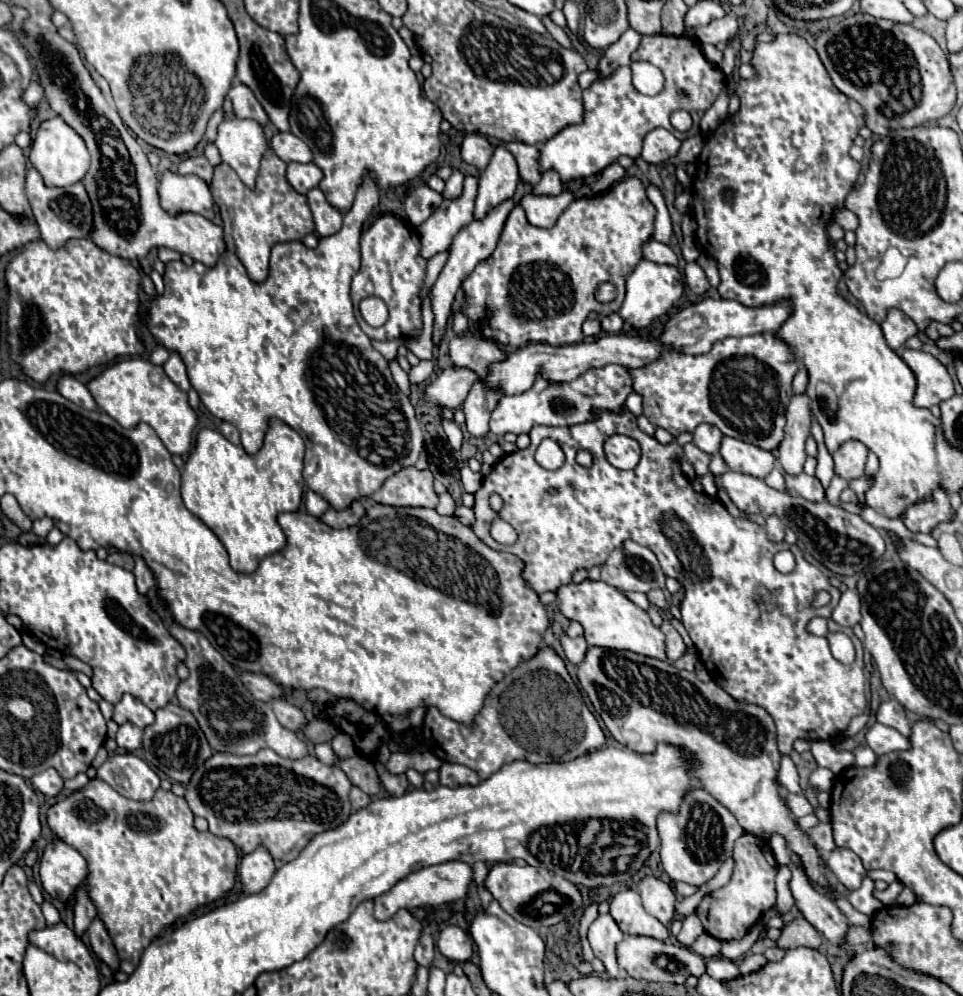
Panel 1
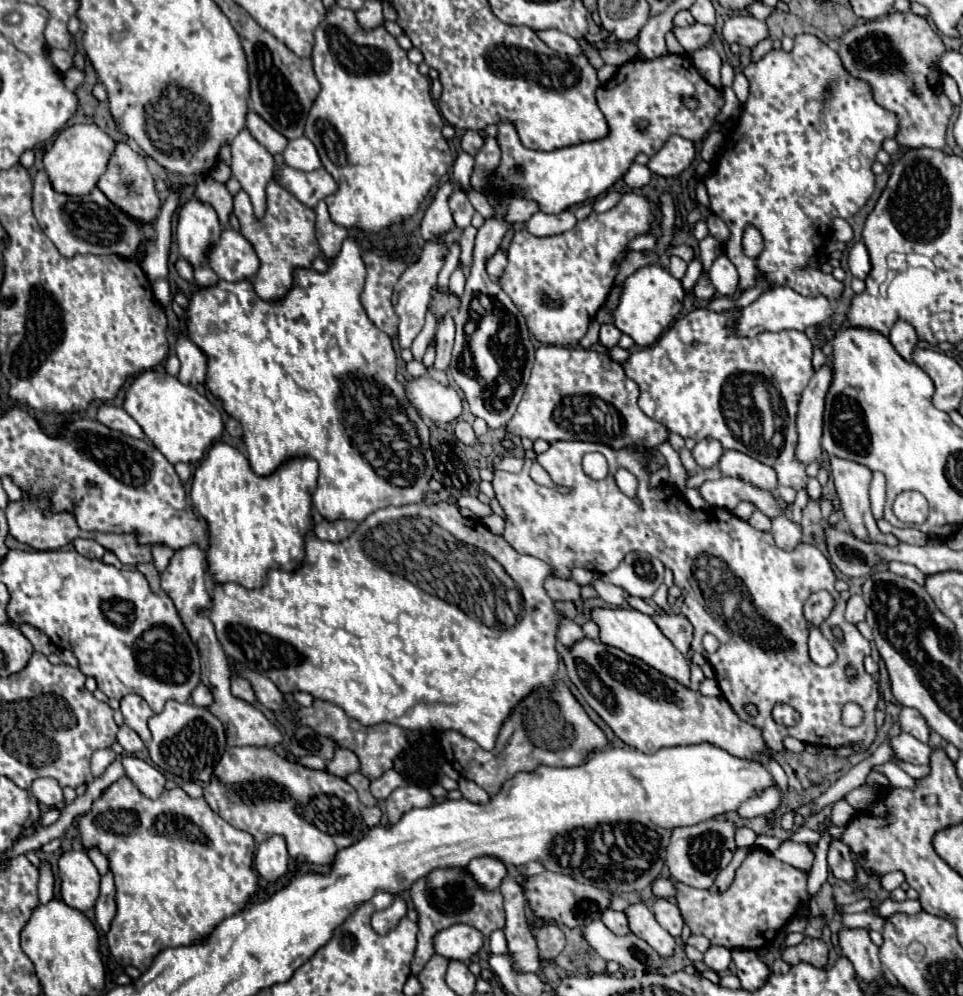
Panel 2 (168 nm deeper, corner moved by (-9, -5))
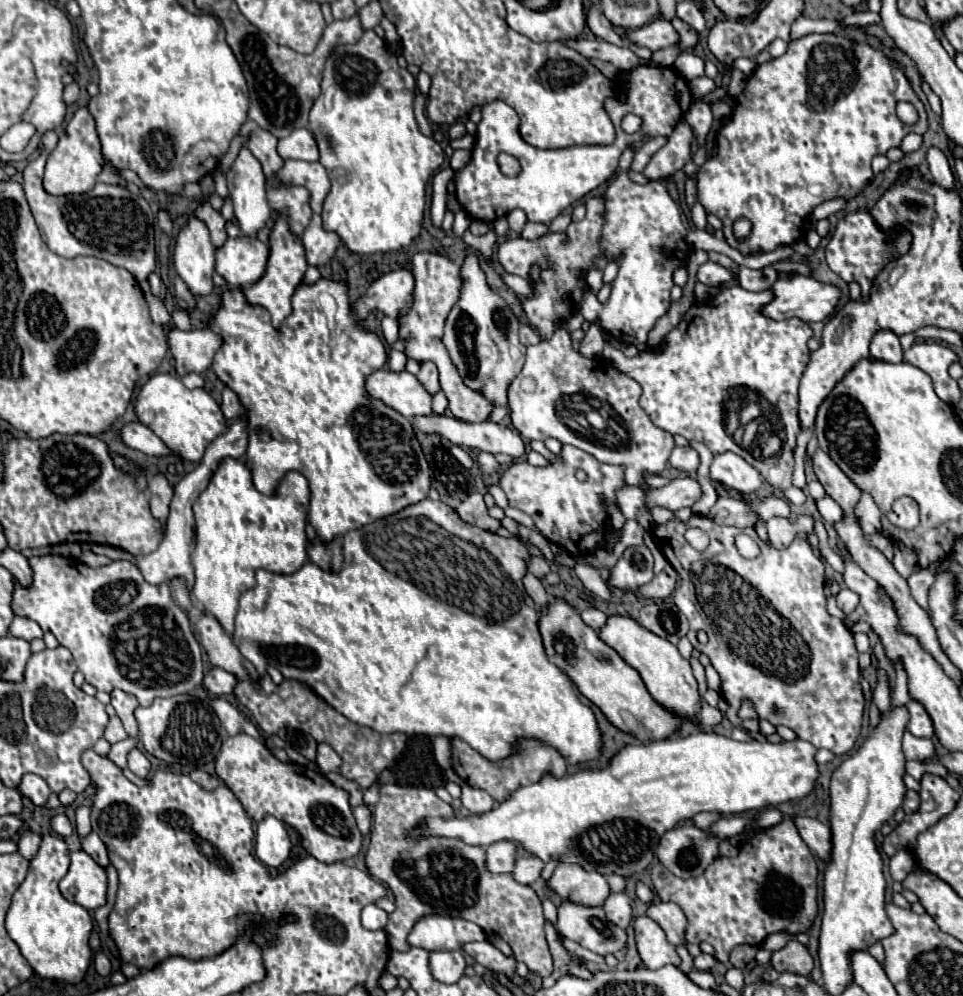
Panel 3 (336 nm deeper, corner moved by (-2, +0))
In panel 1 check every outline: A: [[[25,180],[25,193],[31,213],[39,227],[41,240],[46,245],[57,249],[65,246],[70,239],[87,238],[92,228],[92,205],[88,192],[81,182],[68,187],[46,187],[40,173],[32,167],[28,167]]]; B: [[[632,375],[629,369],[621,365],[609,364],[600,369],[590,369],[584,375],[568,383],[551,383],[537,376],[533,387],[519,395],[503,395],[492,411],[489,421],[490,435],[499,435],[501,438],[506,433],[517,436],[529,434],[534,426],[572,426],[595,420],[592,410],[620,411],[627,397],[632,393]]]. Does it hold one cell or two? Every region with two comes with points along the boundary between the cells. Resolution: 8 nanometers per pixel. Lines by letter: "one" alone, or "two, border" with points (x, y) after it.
A: one
B: one

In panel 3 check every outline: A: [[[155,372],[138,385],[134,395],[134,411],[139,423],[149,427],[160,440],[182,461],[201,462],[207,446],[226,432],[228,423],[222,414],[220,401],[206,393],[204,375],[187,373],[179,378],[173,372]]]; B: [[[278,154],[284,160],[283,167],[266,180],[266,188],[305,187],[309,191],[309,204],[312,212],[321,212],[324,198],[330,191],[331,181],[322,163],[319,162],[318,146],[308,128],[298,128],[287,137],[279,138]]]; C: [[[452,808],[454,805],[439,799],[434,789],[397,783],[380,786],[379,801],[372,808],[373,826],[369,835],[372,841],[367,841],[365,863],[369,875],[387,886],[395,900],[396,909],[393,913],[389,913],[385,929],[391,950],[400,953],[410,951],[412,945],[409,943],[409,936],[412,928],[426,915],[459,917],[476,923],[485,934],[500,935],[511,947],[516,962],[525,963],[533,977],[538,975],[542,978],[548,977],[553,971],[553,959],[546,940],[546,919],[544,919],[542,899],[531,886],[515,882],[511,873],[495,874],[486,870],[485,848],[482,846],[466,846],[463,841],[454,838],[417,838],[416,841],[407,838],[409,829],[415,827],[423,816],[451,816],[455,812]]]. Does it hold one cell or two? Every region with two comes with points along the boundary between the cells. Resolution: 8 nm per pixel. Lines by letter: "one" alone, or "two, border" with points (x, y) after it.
A: two, border (181, 378), (180, 380), (189, 388), (205, 387)
B: two, border (284, 160), (293, 158), (318, 161)
C: one

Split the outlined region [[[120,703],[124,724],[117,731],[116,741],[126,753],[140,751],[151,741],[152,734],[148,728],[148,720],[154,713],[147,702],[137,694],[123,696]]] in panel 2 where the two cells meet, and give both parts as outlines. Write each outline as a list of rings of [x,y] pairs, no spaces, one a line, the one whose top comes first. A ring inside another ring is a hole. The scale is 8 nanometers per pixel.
[[[128,694],[120,700],[120,712],[124,716],[124,723],[137,732],[141,741],[147,746],[150,743],[152,734],[148,728],[148,720],[154,716],[153,711],[149,708],[147,702],[137,696],[137,694]]]
[[[125,723],[117,731],[116,741],[121,744],[126,753],[134,753],[144,748],[144,742],[134,730],[131,730]]]

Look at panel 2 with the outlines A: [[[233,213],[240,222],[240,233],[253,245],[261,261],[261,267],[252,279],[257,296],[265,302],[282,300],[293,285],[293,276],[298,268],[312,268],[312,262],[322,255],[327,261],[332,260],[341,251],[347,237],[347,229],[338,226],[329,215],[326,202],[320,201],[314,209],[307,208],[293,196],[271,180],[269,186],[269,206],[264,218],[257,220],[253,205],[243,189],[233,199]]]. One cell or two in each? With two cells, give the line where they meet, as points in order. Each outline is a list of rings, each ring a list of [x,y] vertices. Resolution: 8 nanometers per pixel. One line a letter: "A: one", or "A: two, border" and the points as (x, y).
A: two, border (314, 209), (314, 236), (318, 243), (319, 251), (322, 254)

